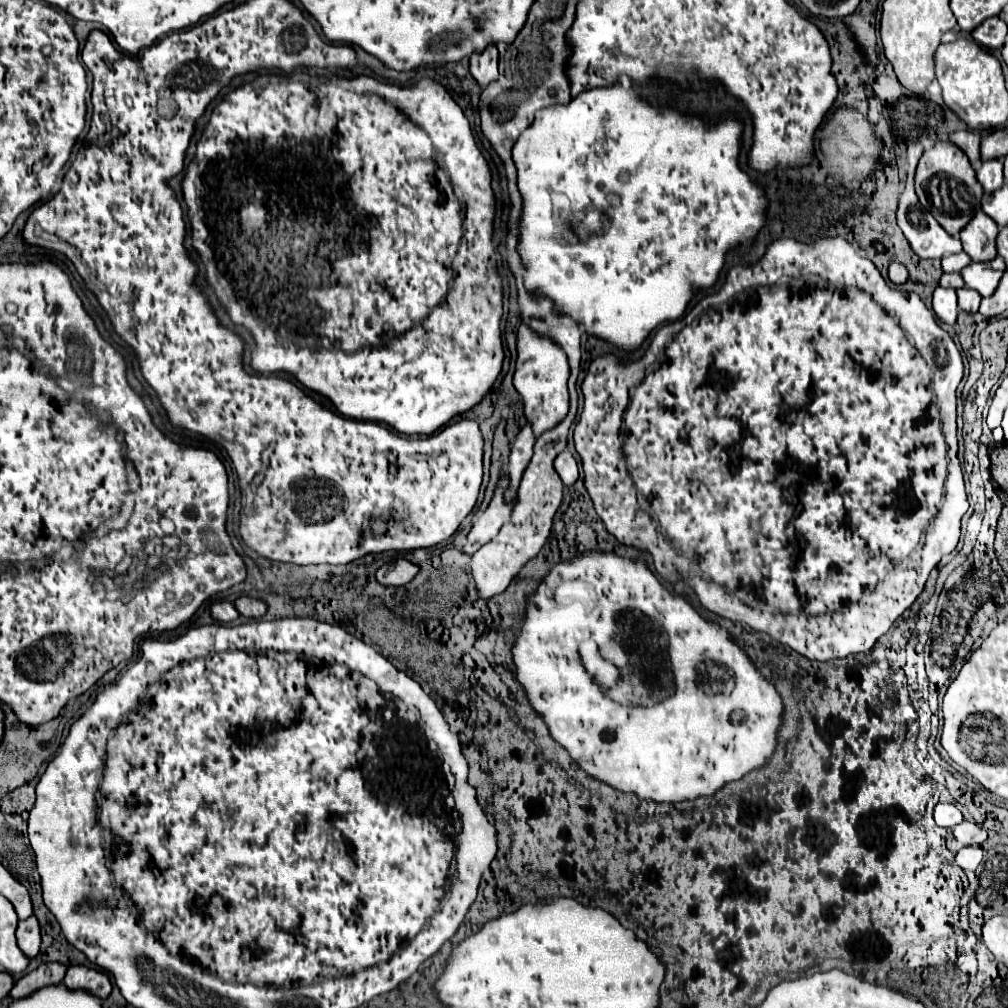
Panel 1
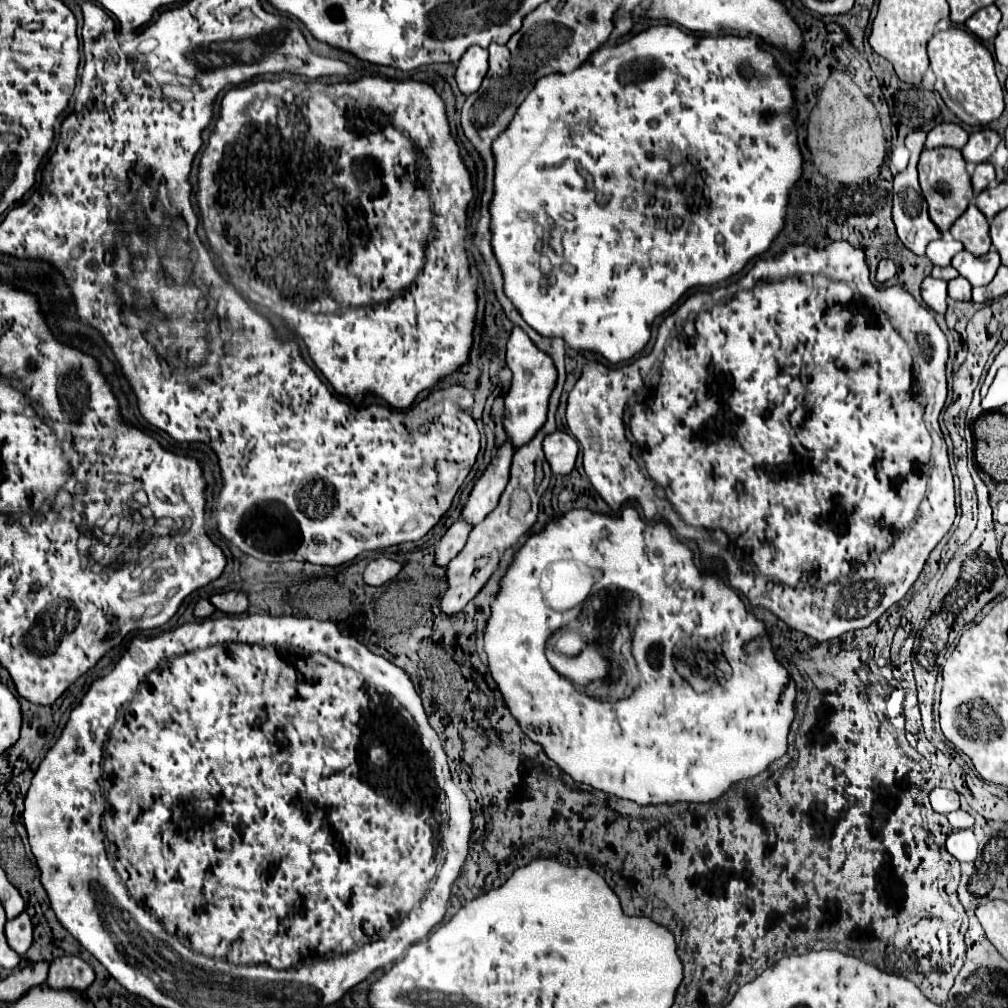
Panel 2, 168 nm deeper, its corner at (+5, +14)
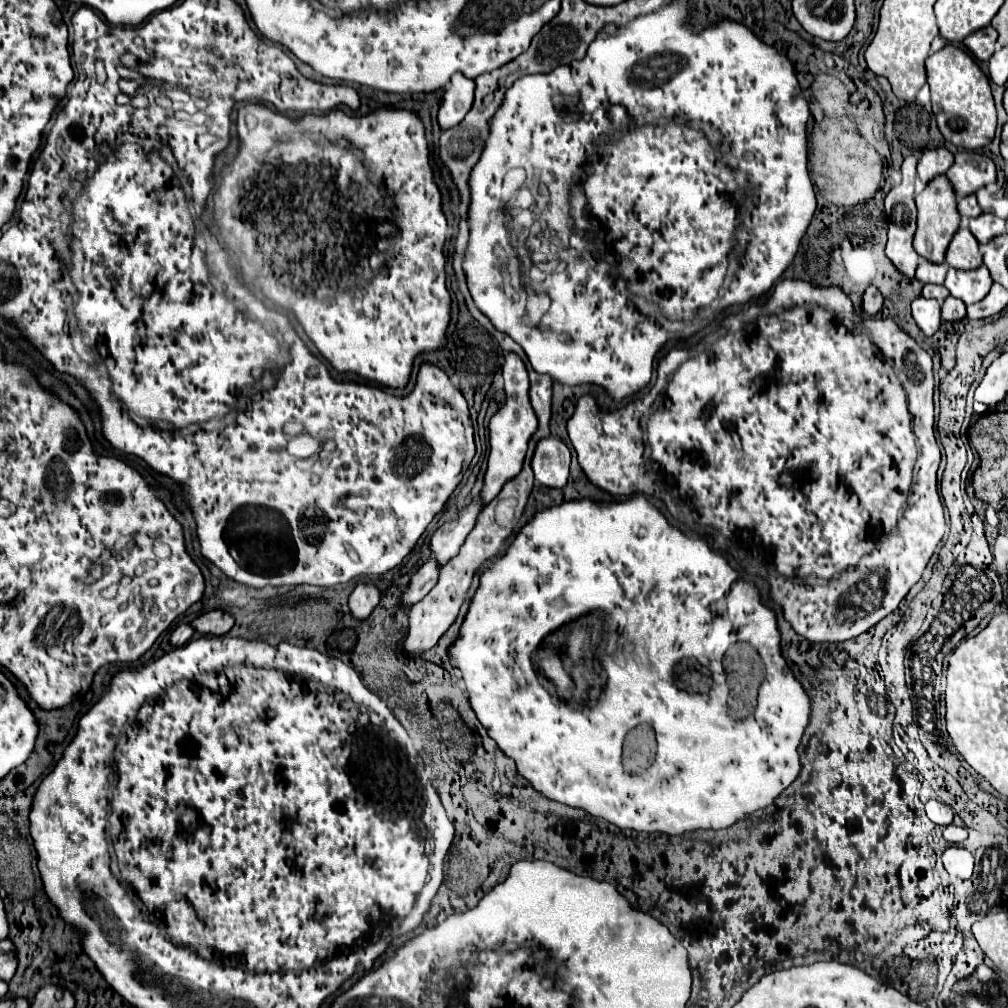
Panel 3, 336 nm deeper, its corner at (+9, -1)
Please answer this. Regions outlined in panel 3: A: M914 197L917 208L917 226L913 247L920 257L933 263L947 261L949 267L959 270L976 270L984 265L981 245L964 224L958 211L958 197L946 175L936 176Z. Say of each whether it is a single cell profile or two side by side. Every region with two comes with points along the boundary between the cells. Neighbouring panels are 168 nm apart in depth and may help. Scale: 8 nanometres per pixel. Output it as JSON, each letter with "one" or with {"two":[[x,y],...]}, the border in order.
{"A":{"two":[[963,224],[954,232],[946,248],[945,260]]}}

